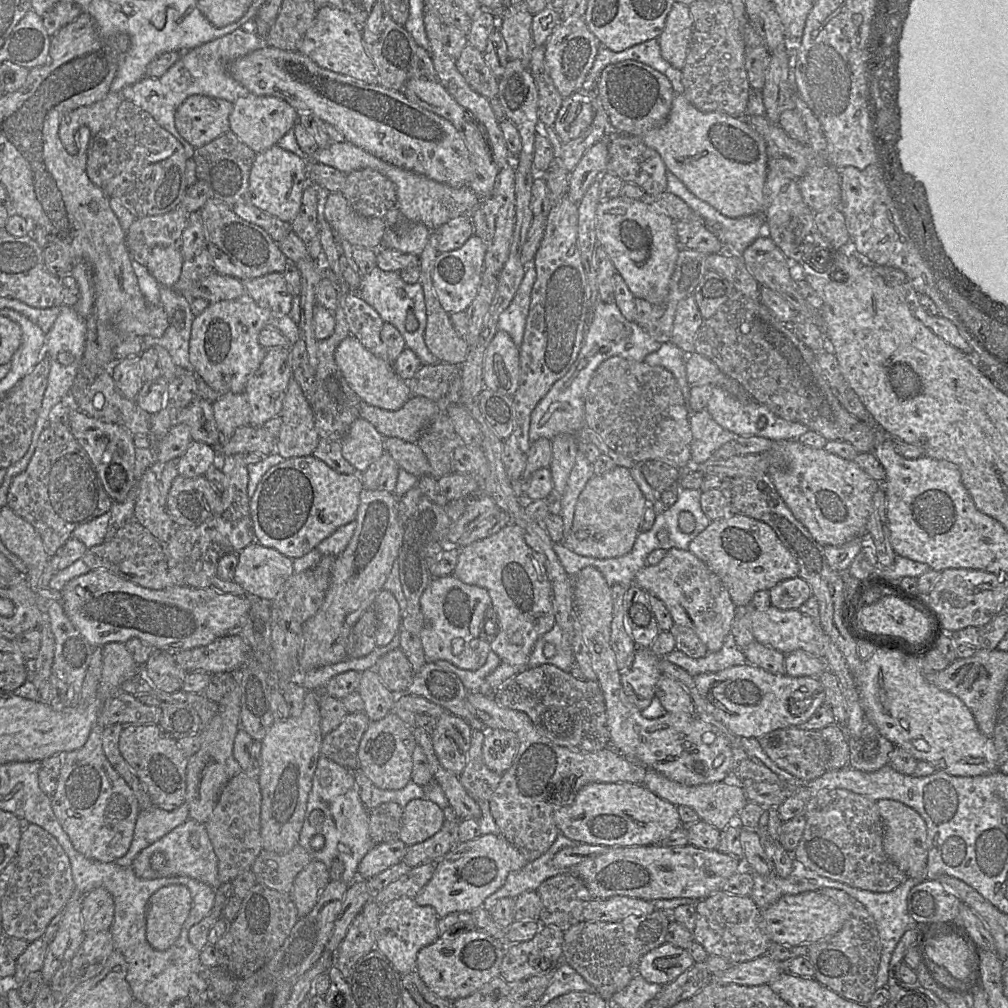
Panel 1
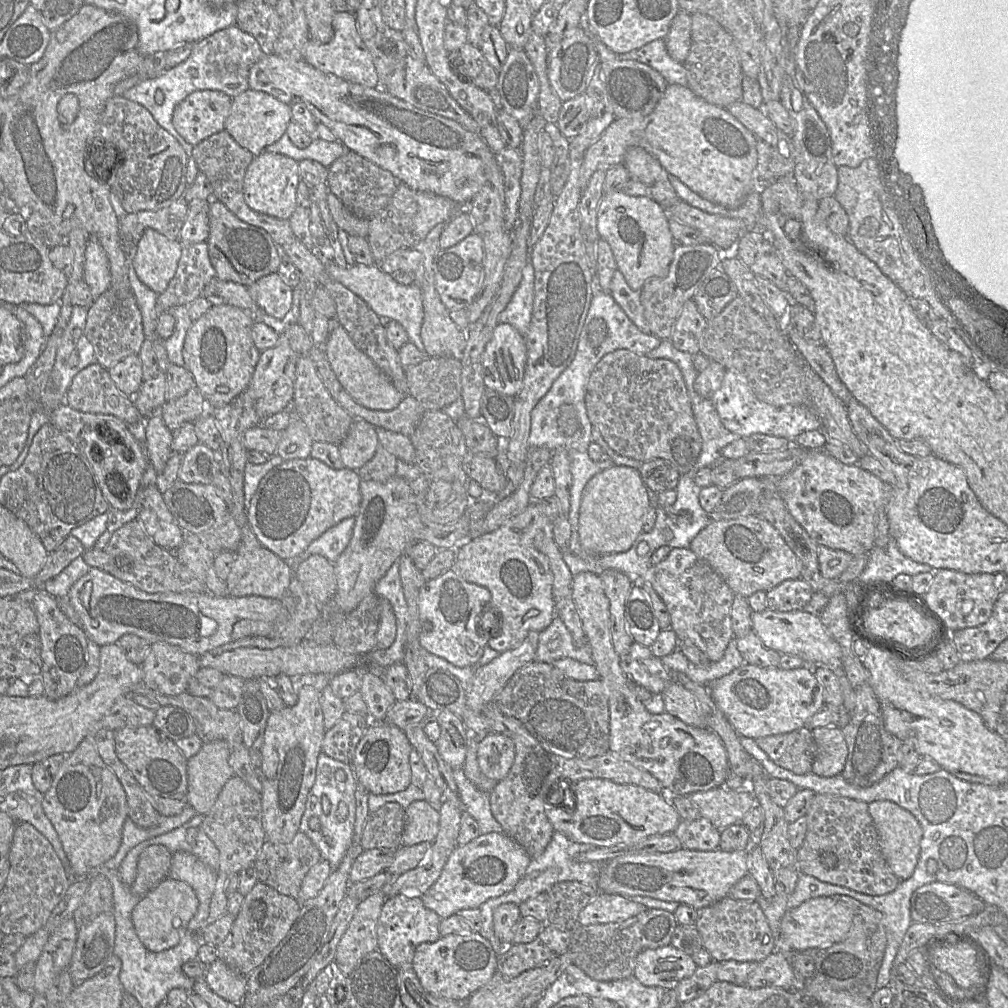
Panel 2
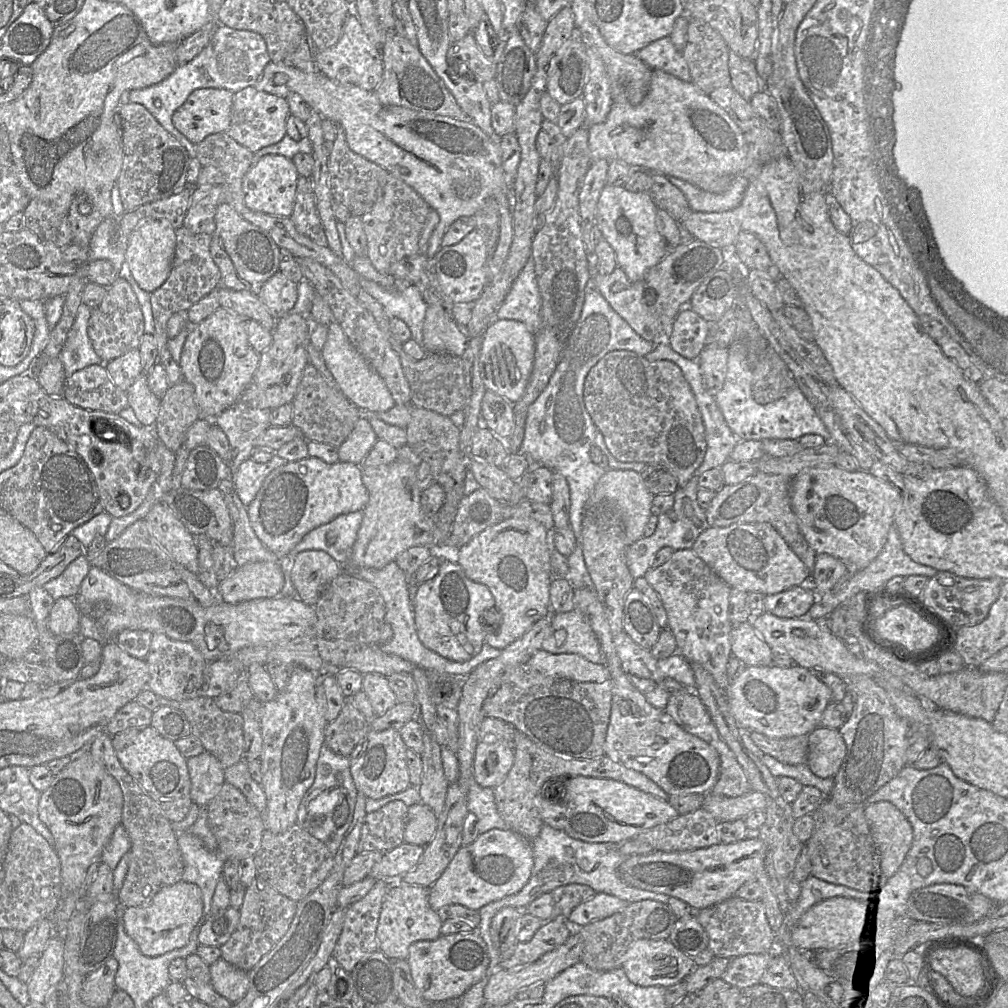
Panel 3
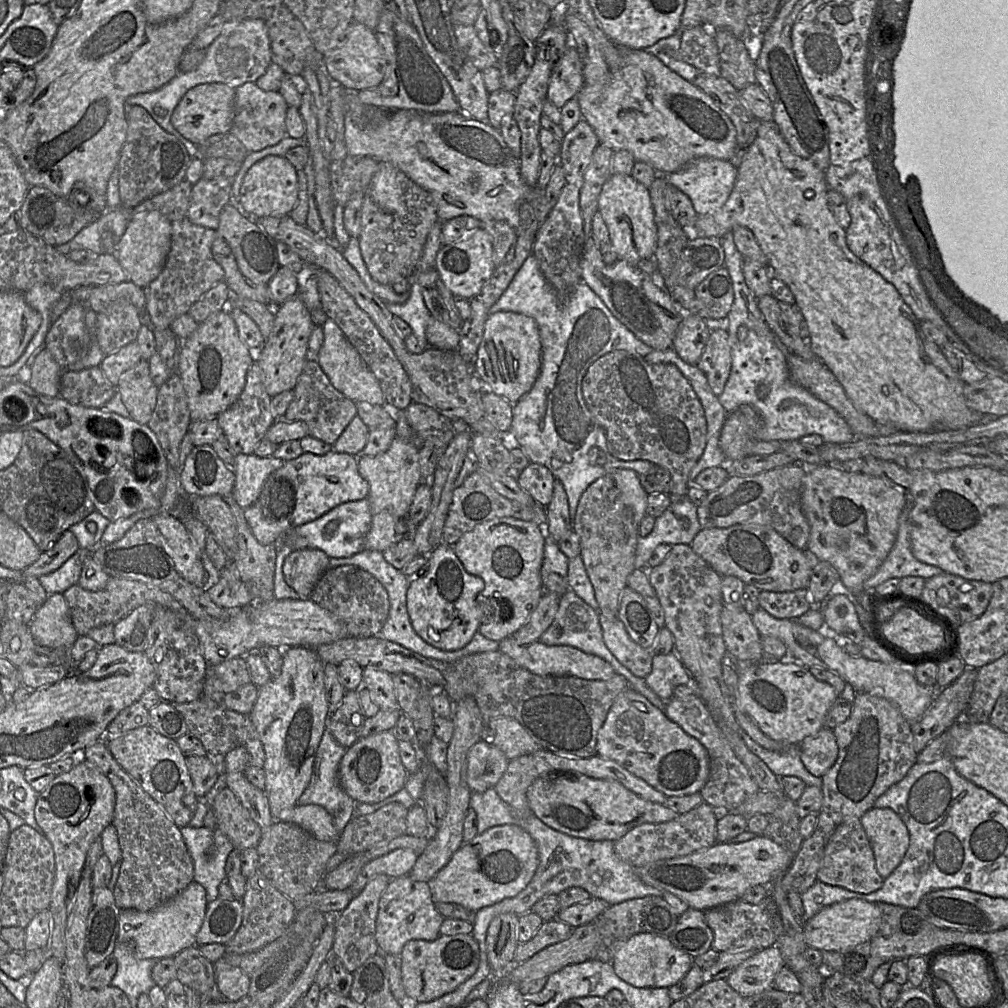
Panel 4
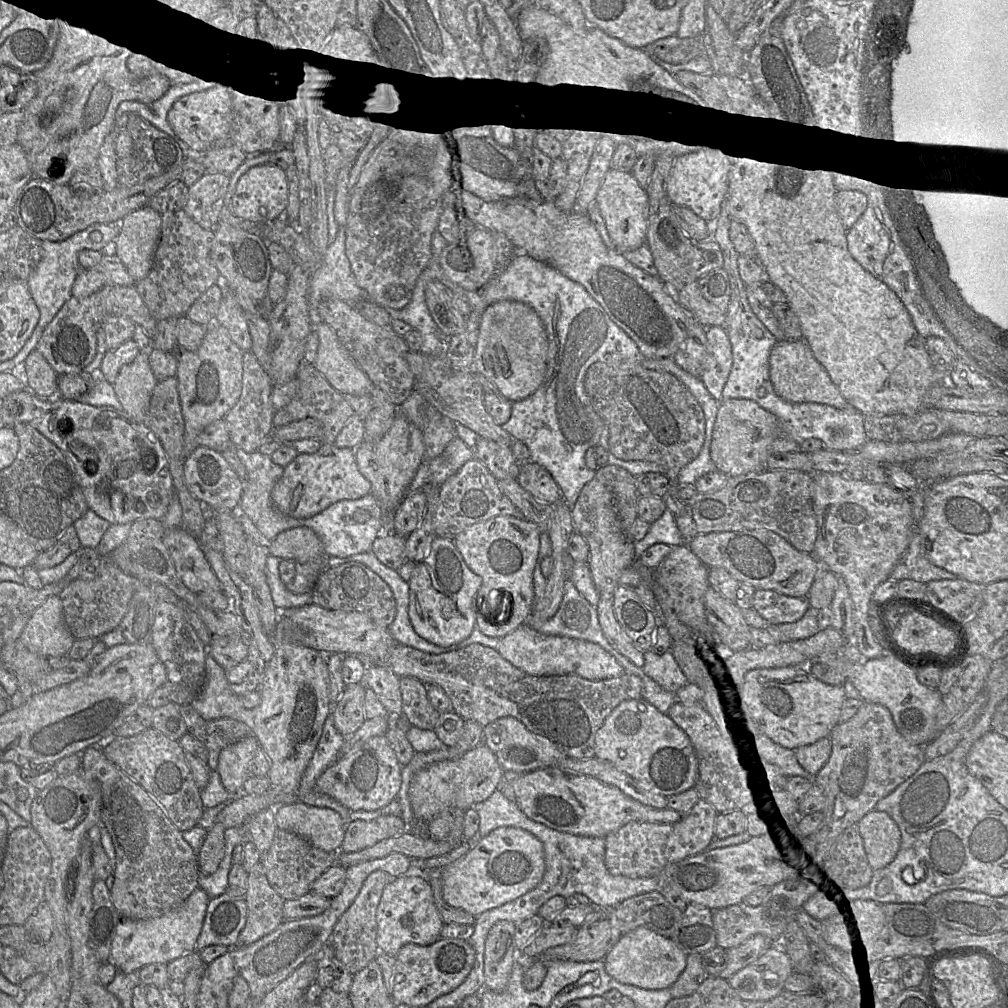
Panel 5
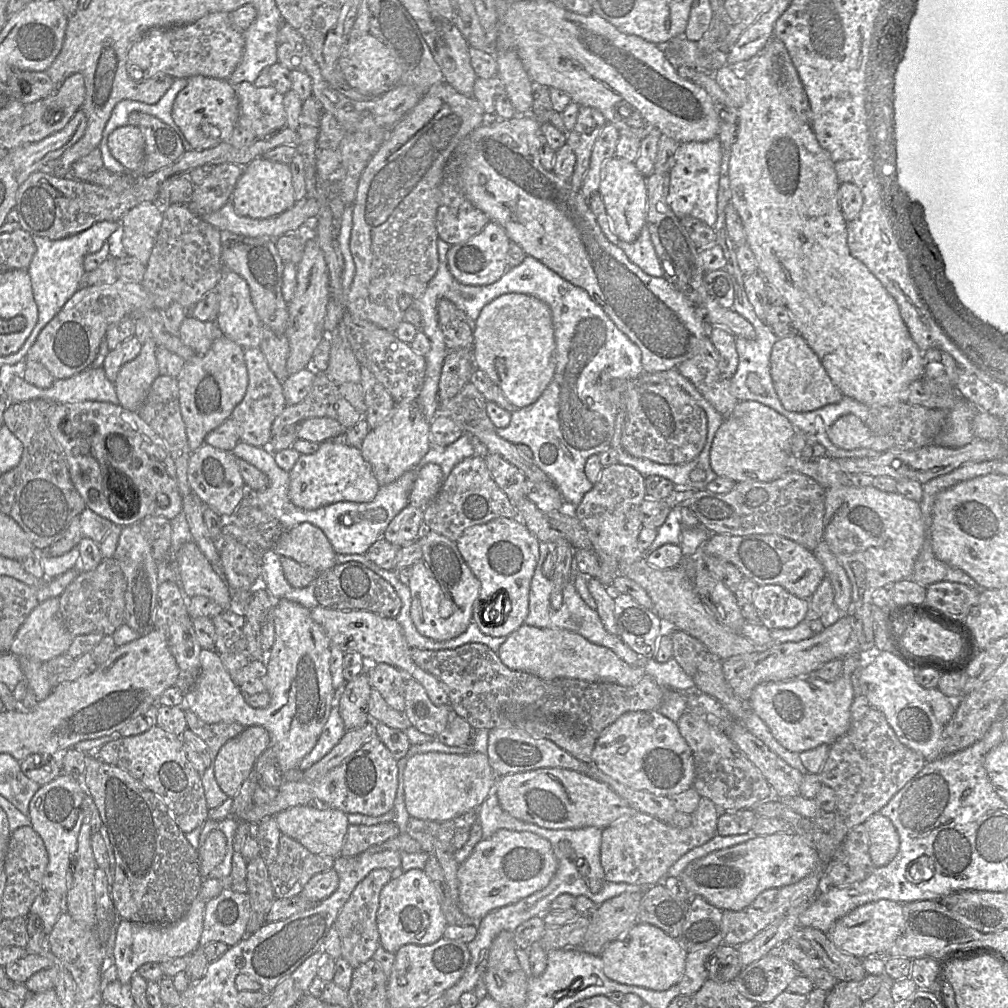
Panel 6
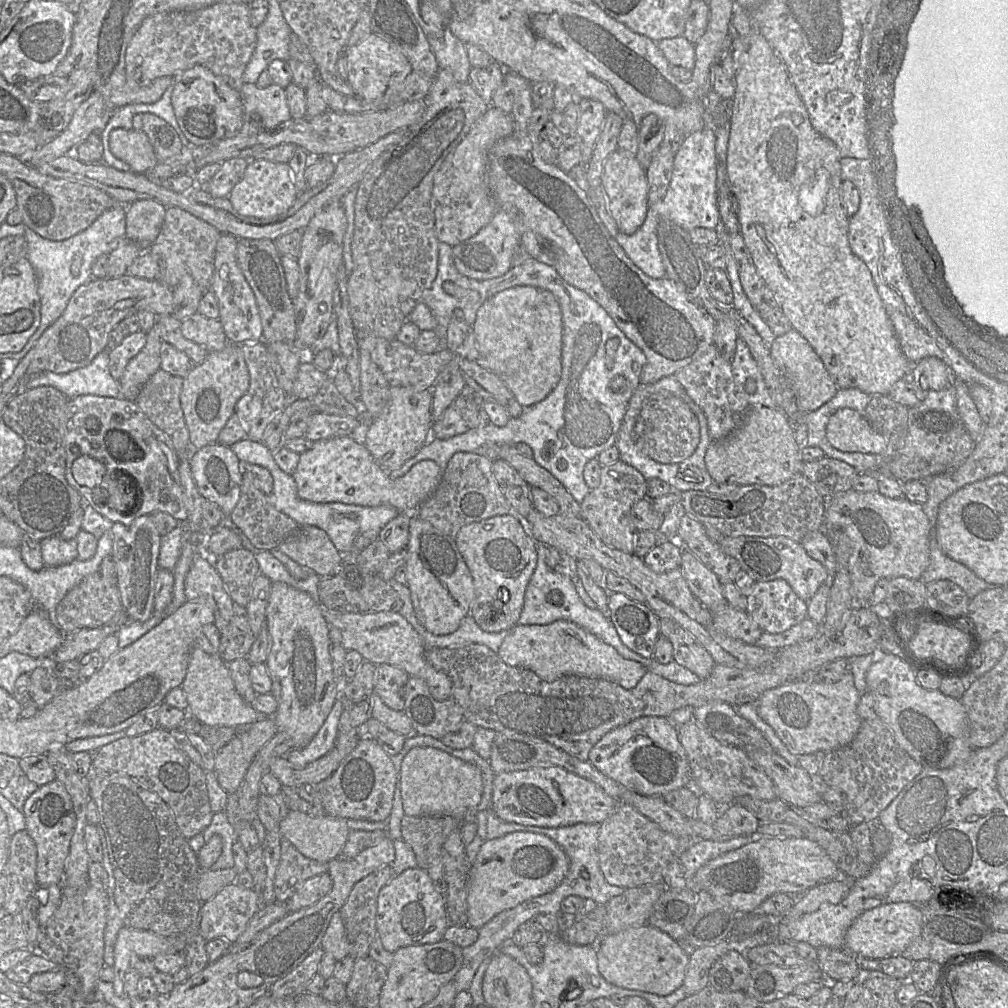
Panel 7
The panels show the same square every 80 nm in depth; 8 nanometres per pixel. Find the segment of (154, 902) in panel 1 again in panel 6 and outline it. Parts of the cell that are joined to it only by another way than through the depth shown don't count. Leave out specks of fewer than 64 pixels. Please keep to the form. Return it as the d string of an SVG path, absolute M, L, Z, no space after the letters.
M197 897L185 915L170 925L142 924L120 920L117 926L112 961L117 969L117 980L122 984L129 983L138 968L147 962L160 963L169 958L190 956L199 946L205 905L206 901Z

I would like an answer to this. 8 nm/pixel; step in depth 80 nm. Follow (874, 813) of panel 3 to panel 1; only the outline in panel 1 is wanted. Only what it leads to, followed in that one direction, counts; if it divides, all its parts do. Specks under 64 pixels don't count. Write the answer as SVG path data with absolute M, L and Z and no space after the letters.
M879 800L876 804L884 826L883 849L886 855L908 878L926 880L928 846L925 821L915 810L895 800Z

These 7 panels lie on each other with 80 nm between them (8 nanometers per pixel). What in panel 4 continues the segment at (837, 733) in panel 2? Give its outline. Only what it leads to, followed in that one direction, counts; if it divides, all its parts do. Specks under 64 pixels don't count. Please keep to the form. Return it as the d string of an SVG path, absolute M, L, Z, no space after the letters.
M823 727L816 734L804 738L800 745L800 759L812 775L822 777L835 764L838 757L838 745L832 729Z

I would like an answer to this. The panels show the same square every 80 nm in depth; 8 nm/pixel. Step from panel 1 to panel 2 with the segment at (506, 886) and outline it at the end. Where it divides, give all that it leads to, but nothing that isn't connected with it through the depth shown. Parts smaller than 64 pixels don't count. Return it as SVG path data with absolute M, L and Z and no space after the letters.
M555 831L545 851L540 856L531 859L531 862L528 865L523 877L516 884L516 886L511 891L501 896L487 900L479 908L483 918L483 925L480 934L490 942L497 957L504 950L505 946L494 934L493 913L495 909L505 903L515 903L519 905L522 902L534 898L541 893L546 893L550 887L558 882L578 881L597 889L599 875L604 863L576 861L577 855L593 848L598 847L574 842L568 839L564 834Z

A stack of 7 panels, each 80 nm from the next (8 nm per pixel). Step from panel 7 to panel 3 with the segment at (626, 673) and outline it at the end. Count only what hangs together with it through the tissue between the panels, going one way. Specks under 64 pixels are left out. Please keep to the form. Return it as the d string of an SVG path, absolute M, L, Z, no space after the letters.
M542 649L527 664L545 676L576 682L603 683L609 679L605 665L595 664L578 654L551 654Z

